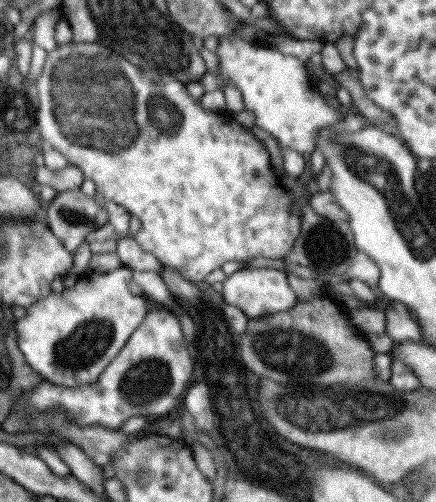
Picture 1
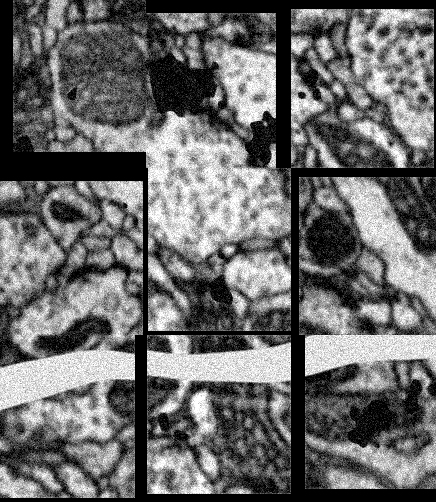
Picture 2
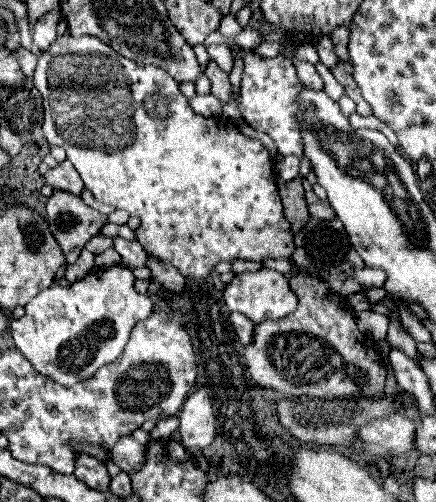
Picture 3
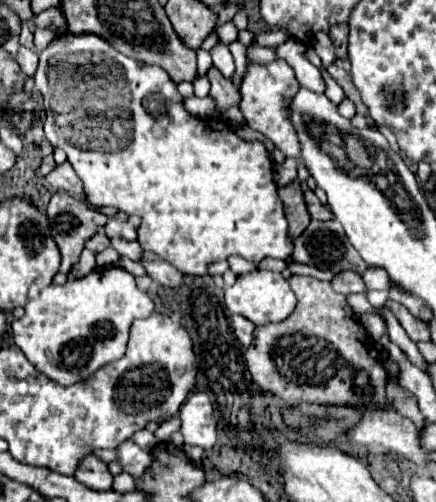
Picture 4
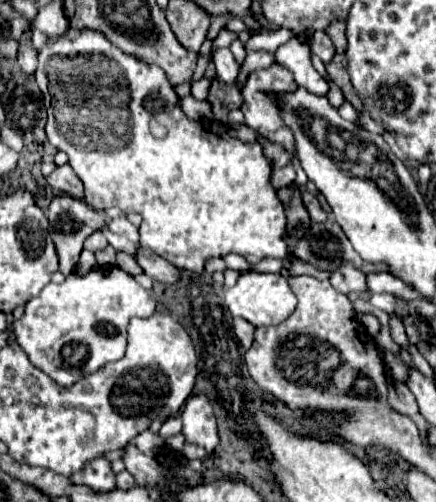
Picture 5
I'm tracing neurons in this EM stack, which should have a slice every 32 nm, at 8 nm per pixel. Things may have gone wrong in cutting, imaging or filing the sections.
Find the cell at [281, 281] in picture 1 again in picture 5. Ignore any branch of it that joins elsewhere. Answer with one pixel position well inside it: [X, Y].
[263, 299]

